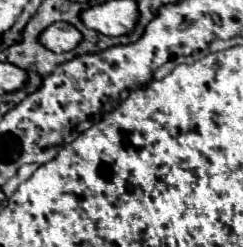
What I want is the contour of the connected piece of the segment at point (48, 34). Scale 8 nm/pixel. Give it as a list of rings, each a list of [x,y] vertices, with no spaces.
[[[54,22],[52,26],[40,32],[40,44],[44,44],[48,50],[56,54],[72,50],[80,40],[82,40],[82,34],[66,22]]]

